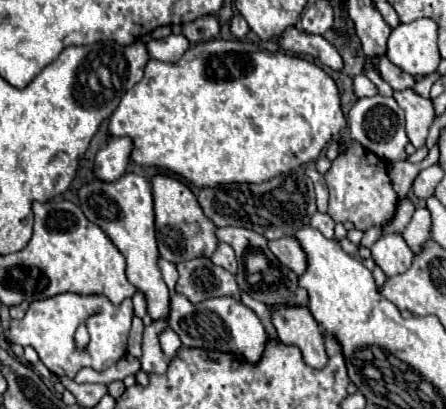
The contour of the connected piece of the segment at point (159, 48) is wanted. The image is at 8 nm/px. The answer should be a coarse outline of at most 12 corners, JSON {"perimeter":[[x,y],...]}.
{"perimeter":[[178,34],[148,40],[152,60],[176,62],[190,42]]}

